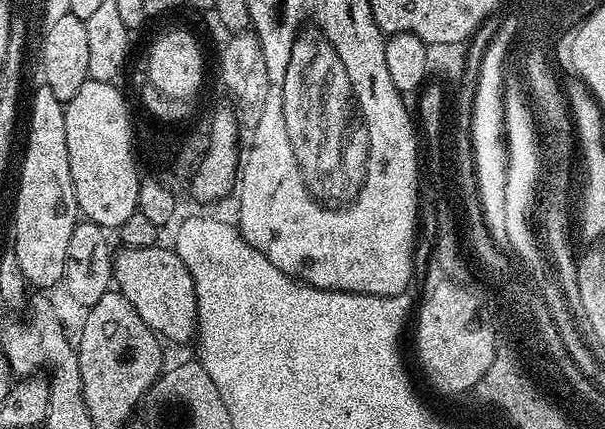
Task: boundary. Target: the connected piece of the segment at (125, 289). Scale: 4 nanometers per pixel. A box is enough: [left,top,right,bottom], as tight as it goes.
[113,243,197,341]

